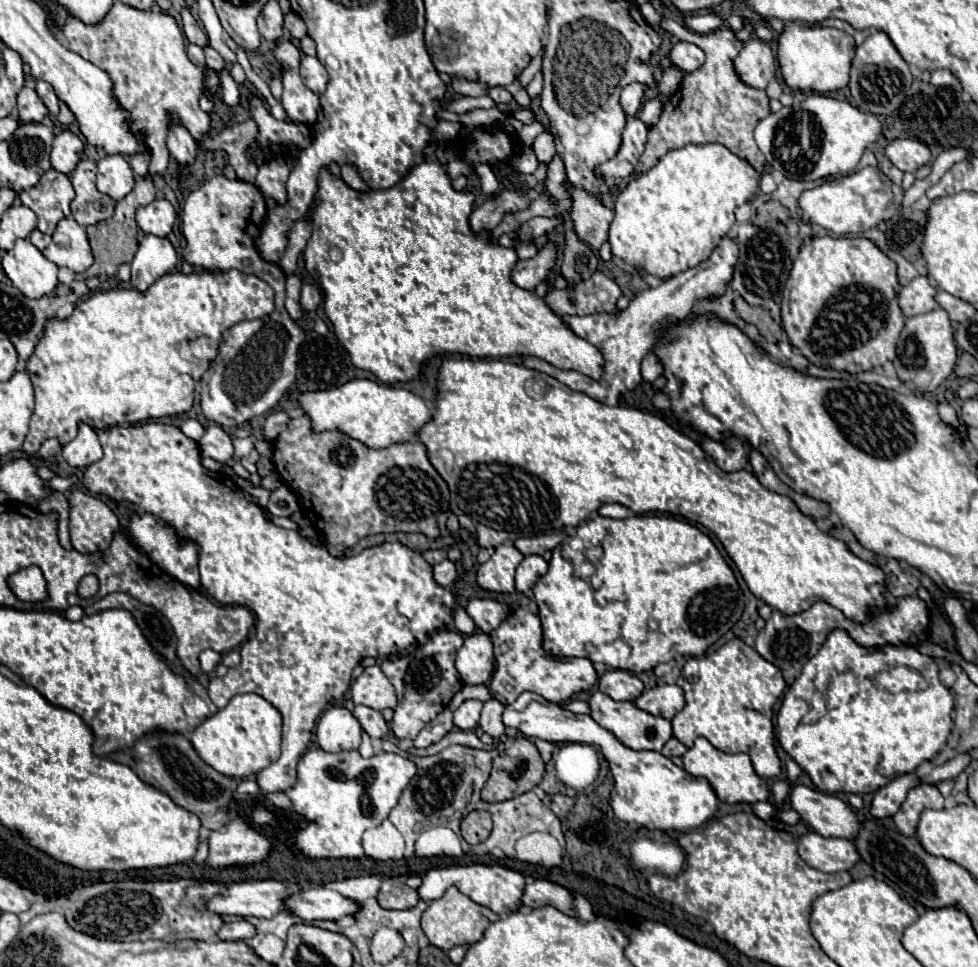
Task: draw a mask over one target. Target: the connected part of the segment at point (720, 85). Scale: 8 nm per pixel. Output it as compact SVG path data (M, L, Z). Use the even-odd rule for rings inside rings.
M662 18L662 28L678 40L692 42L702 48L706 54L706 62L698 70L684 74L680 88L666 102L668 110L662 110L658 124L650 126L646 150L640 156L636 172L648 172L660 162L664 154L686 144L722 144L732 154L746 160L756 172L764 172L766 158L754 142L752 132L760 120L772 114L772 110L766 92L744 84L734 70L734 58L744 48L744 42L740 42L730 28L718 28L710 34L696 34L692 30L686 30L680 22L672 18Z

